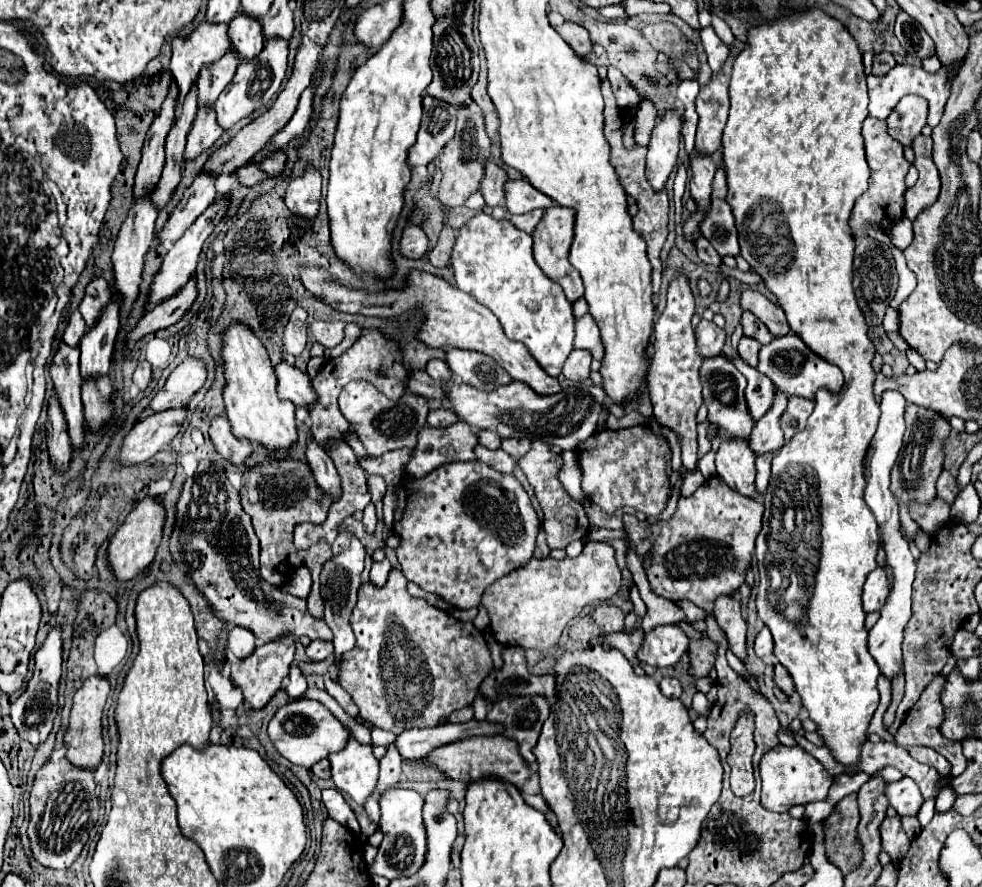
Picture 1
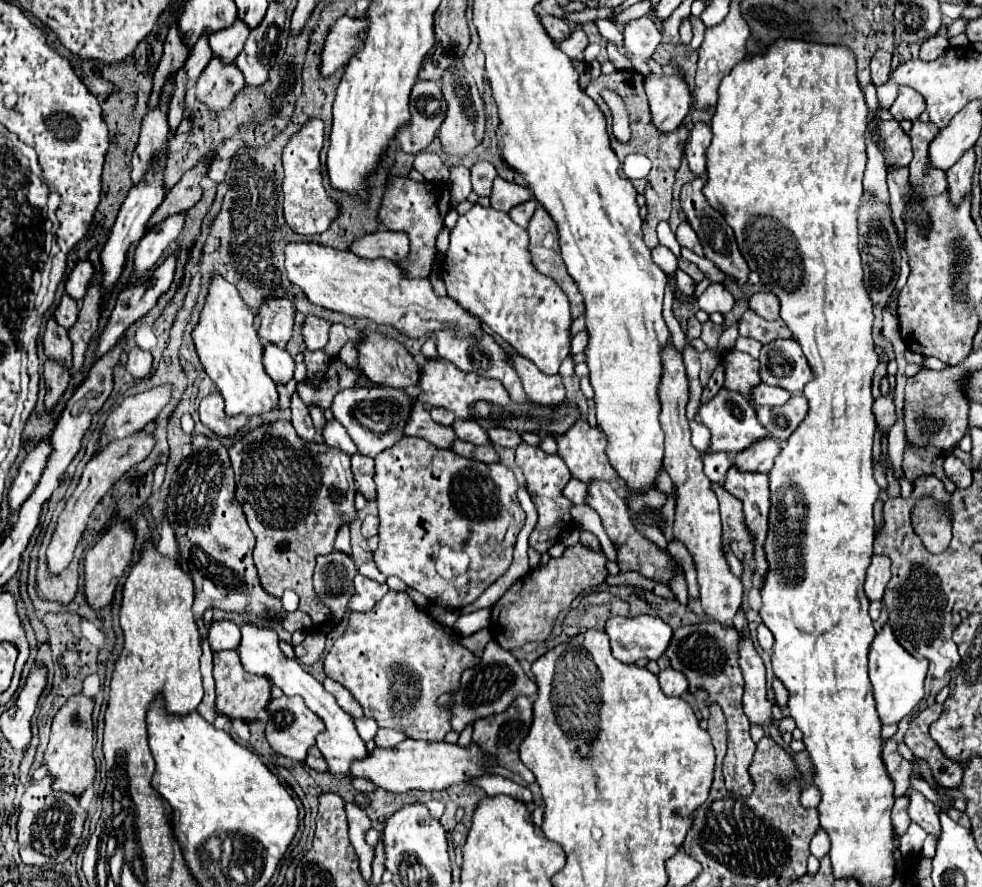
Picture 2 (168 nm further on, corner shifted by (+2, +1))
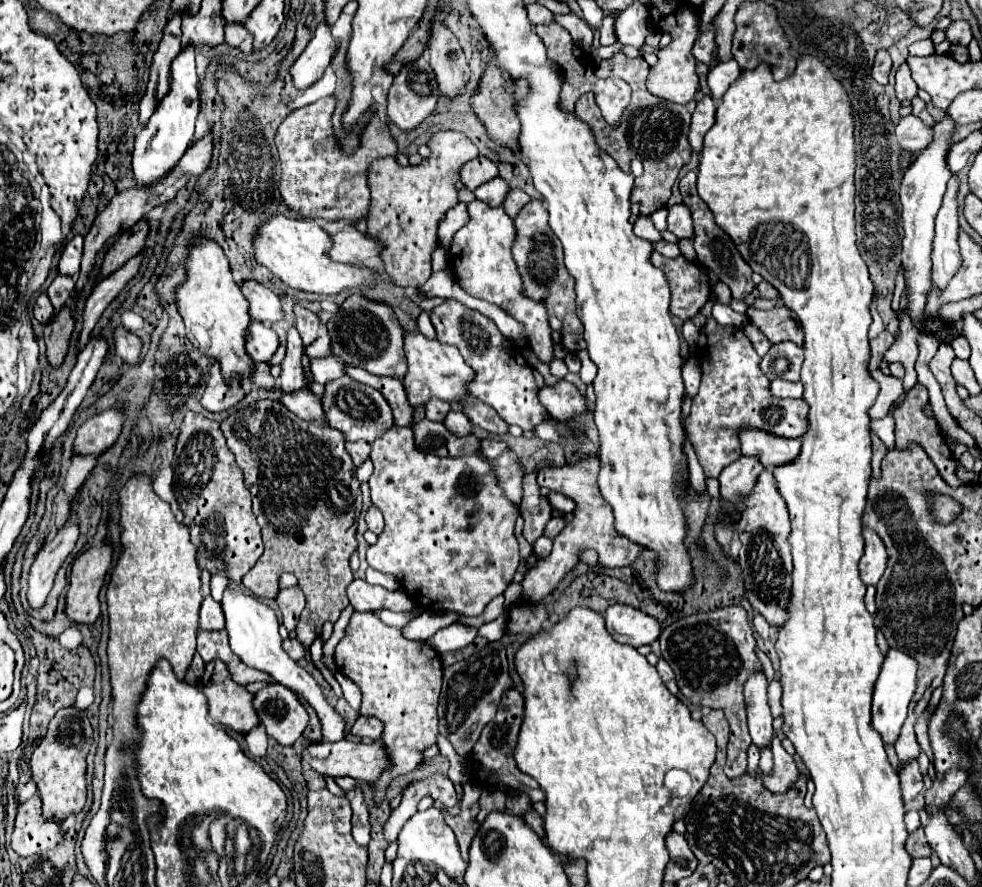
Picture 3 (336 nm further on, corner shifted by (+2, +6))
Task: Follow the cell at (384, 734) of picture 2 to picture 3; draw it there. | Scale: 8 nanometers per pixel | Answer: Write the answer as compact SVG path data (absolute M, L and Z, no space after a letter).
M361 715L361 717L355 721L355 725L351 727L351 733L357 735L357 737L371 737L371 739L375 741L375 739L379 739L381 733L383 733L383 725L381 725L381 721L377 721L375 717L365 717L365 715Z

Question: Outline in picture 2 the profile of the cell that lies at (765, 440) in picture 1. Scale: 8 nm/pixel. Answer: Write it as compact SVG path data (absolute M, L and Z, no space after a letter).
M765 438L753 446L749 446L749 450L739 452L733 458L733 464L737 470L741 472L763 472L767 474L773 466L773 458L779 454L779 444L773 438Z

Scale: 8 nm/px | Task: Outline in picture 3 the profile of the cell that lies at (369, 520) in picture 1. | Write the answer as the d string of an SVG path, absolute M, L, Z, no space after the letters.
M371 507L371 509L367 511L365 521L367 521L369 531L373 531L375 535L379 535L379 533L383 531L383 515L381 515L381 511L379 511L377 507Z

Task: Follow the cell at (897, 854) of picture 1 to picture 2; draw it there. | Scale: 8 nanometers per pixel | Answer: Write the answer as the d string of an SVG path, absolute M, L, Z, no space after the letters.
M907 794L895 800L891 818L893 818L893 828L895 828L895 834L897 834L897 836L901 836L901 834L909 828L909 824L911 824L911 818L909 818L909 814L907 814L907 806L909 806Z

